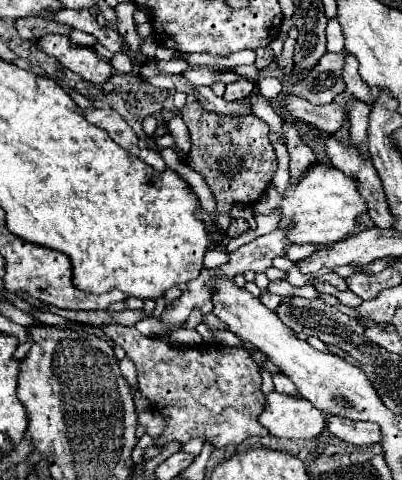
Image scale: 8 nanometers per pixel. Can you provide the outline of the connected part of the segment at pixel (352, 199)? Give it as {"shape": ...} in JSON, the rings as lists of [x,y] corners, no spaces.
{"shape":[[[314,165],[306,171],[306,175],[292,187],[286,189],[284,195],[278,193],[274,185],[268,187],[268,191],[262,195],[258,203],[254,203],[256,215],[270,213],[276,207],[282,209],[282,221],[280,227],[286,229],[286,235],[292,243],[318,243],[318,245],[332,245],[340,239],[346,239],[358,229],[356,217],[368,211],[366,199],[358,191],[356,179],[344,175],[340,169],[330,165]]]}

